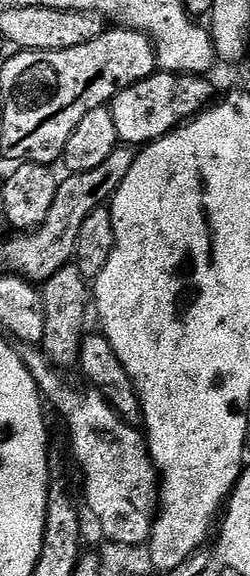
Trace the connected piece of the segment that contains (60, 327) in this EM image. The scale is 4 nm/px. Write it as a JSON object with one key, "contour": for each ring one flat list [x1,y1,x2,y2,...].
{"contour":[[73,263,63,266,51,279,47,279,41,286,43,299,43,339,40,348,53,364,62,371,76,366,81,360,81,343,87,336,85,330,85,316,91,313,91,285,78,271]]}

